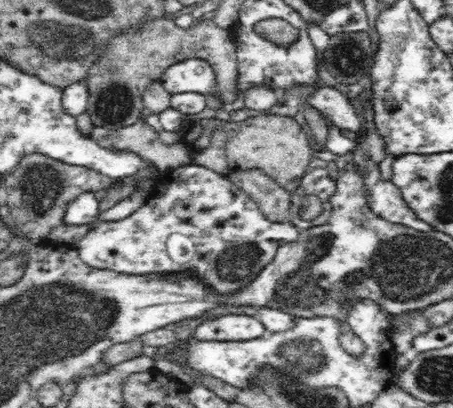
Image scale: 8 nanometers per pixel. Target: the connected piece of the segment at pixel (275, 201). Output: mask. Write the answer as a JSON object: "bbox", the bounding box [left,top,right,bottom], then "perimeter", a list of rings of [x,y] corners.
{"bbox":[226,170,291,222],"perimeter":[[[259,170],[236,171],[226,175],[254,200],[259,210],[272,222],[286,222],[291,206],[291,192],[280,187]]]}

